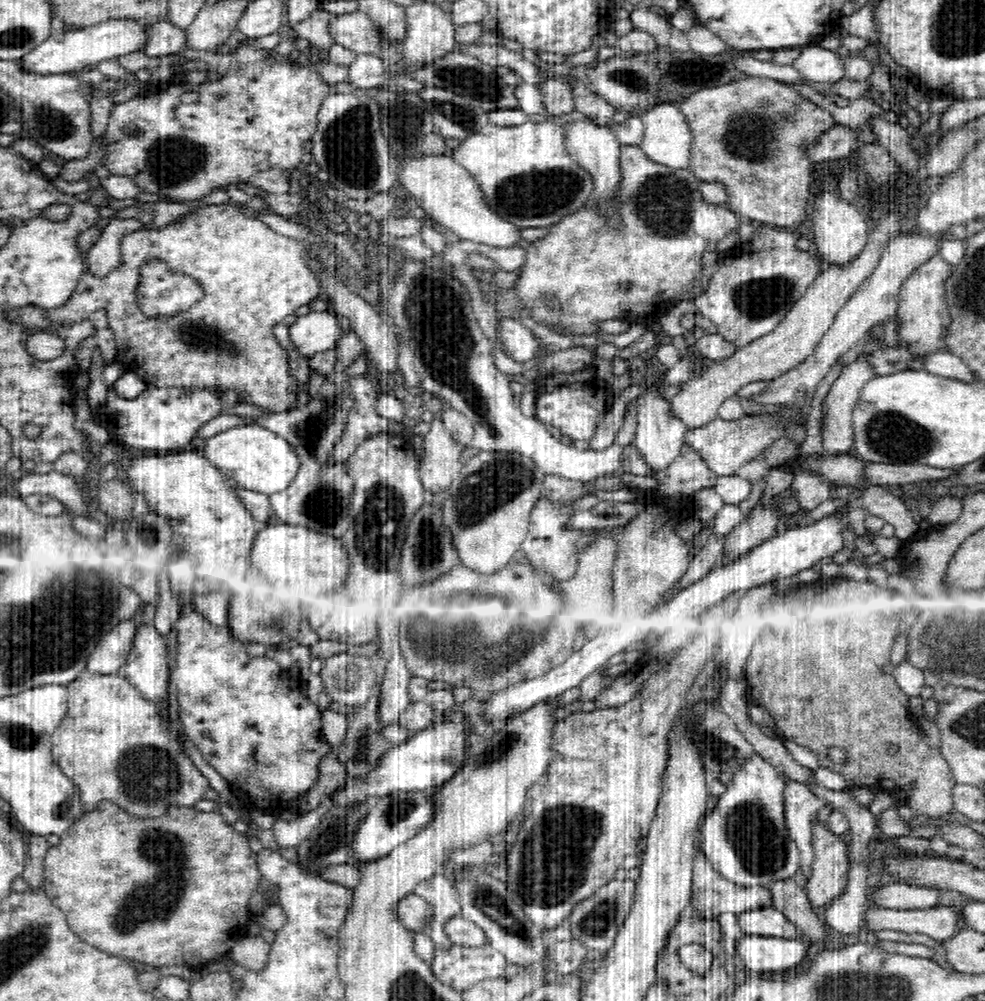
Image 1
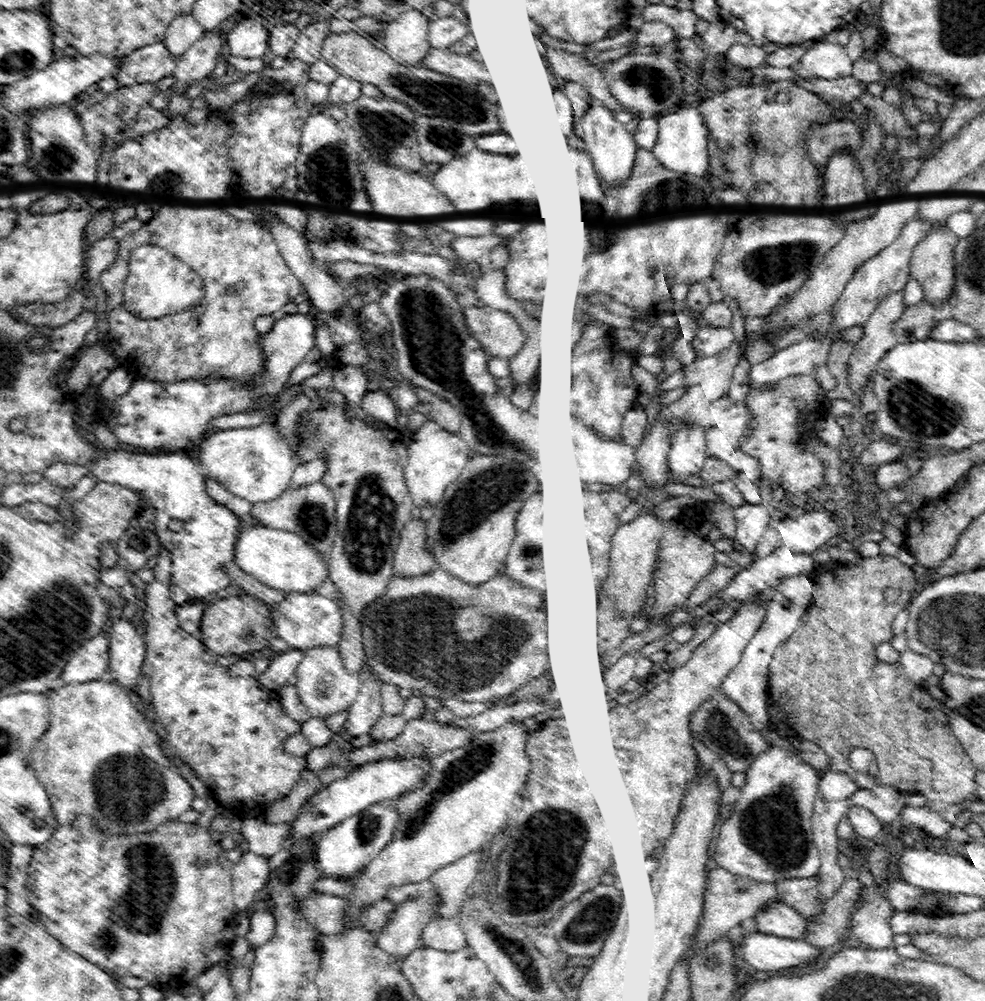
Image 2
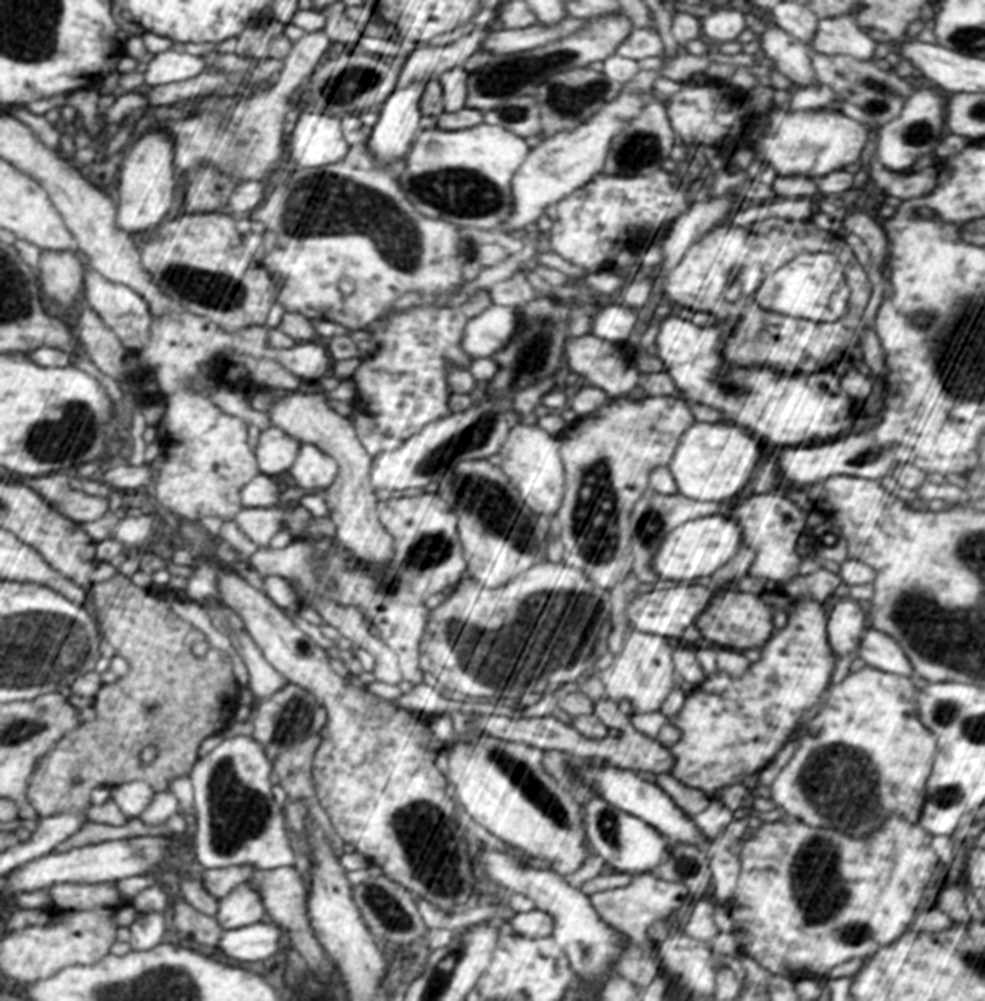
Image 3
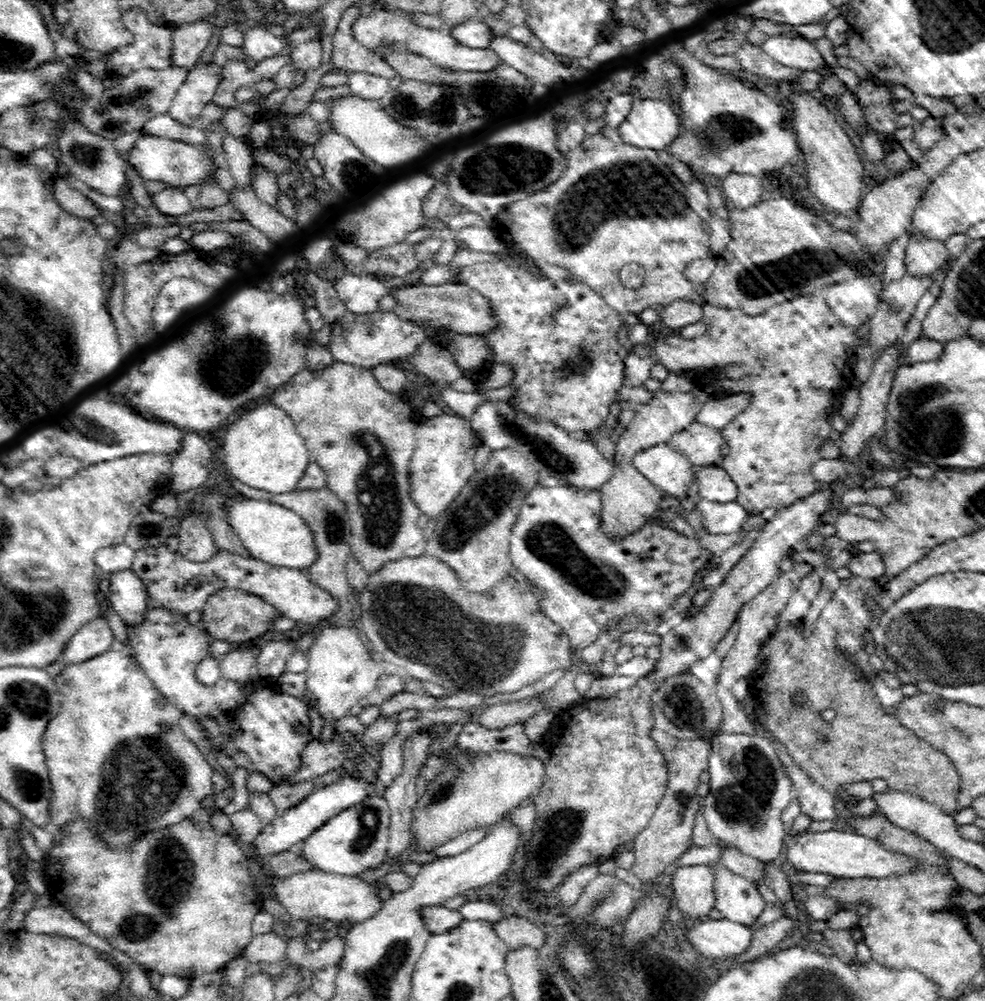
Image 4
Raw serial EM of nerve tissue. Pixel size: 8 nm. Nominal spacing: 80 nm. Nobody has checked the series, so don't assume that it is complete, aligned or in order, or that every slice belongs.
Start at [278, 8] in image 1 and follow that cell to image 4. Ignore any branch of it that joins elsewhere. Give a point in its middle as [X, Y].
[258, 44]

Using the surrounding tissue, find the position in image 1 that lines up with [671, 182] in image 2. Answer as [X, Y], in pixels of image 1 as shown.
[656, 175]

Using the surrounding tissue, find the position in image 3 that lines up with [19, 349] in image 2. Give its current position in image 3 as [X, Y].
[950, 351]

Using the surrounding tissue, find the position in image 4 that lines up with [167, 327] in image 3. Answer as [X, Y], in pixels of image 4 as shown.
[813, 321]

